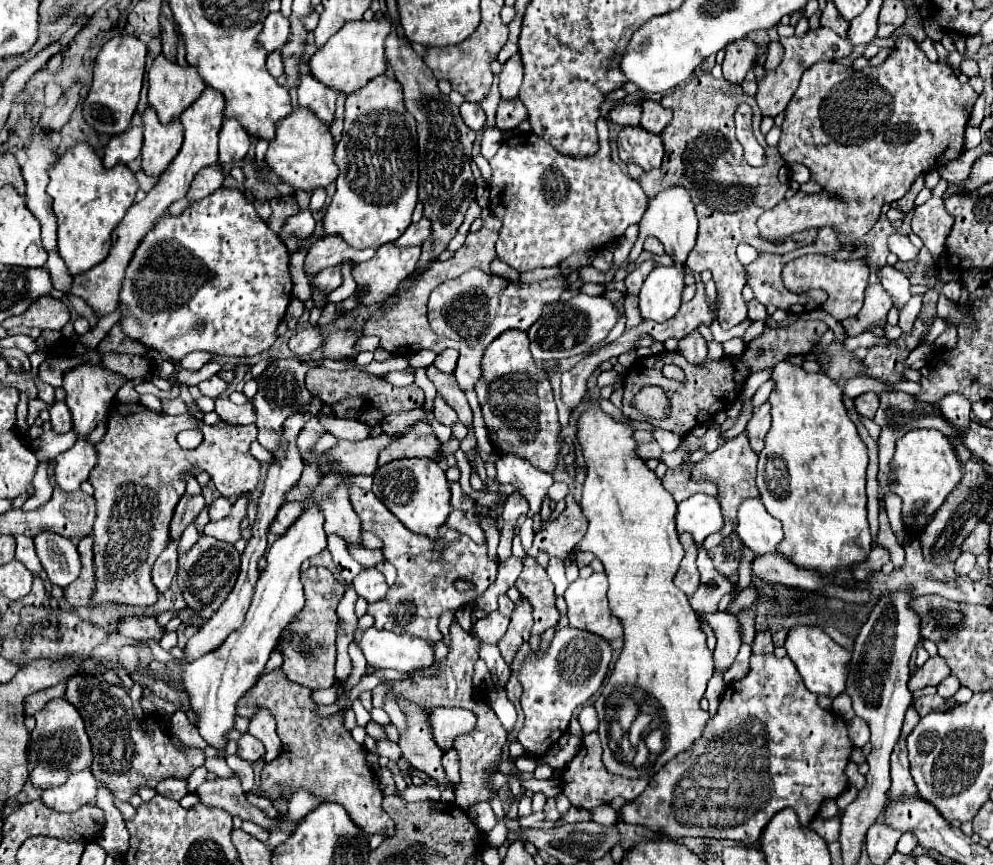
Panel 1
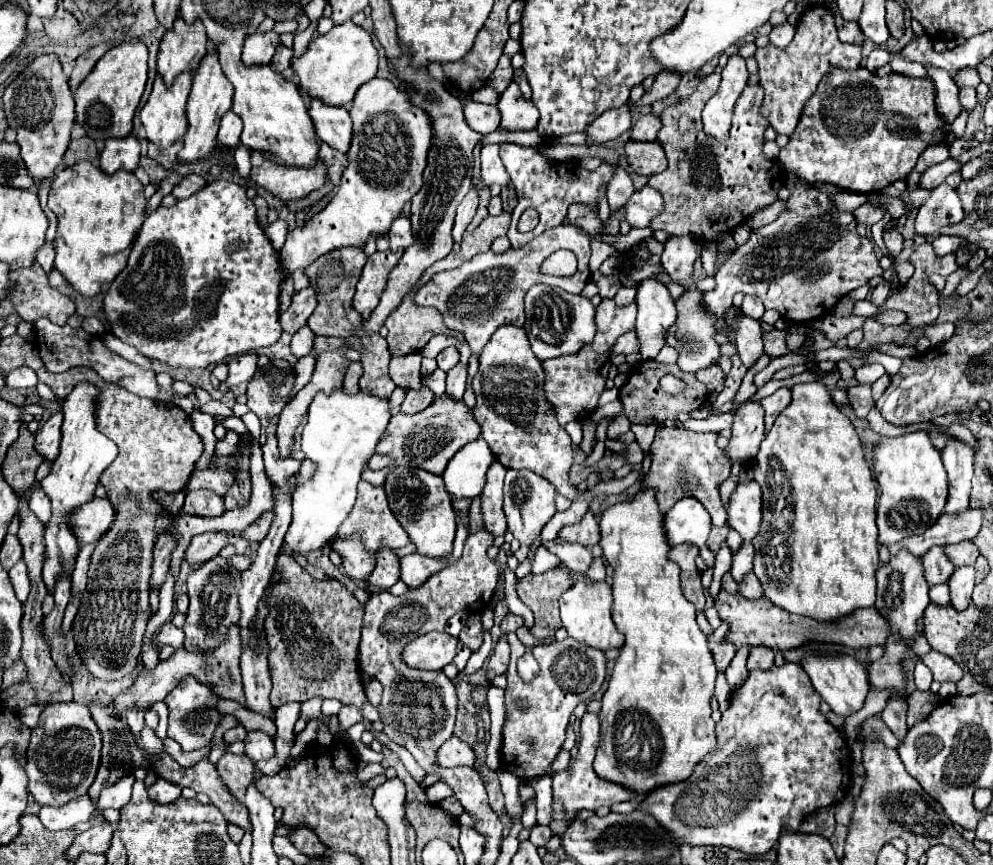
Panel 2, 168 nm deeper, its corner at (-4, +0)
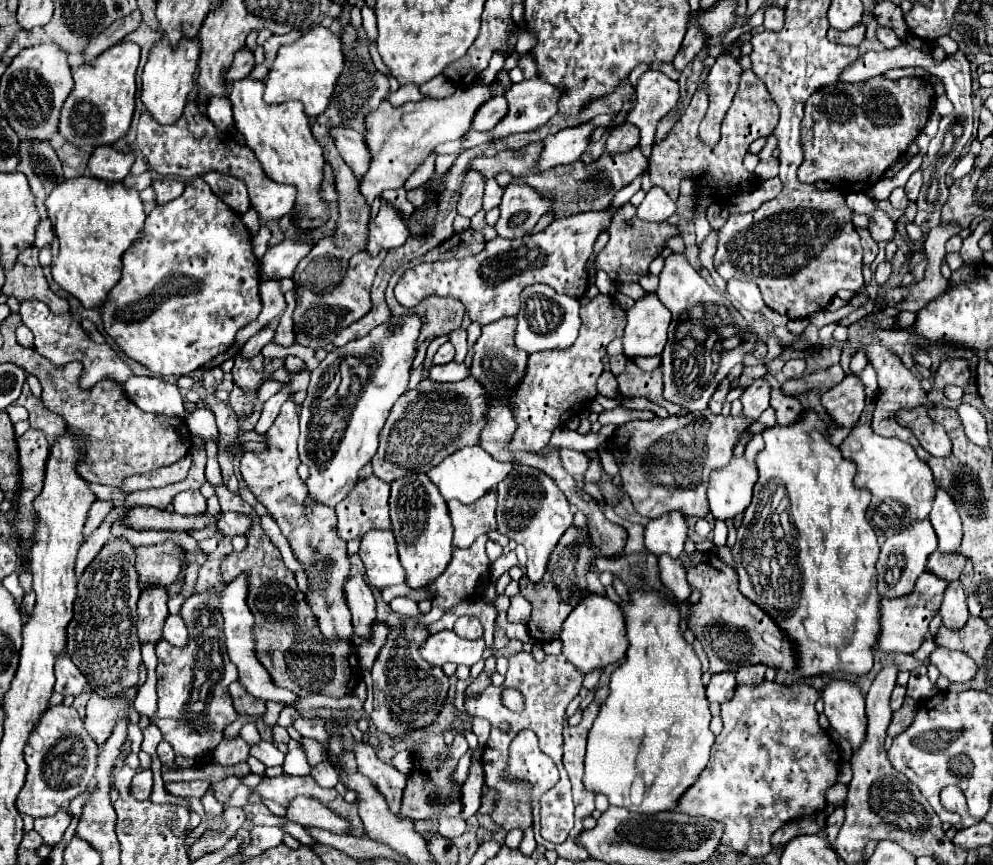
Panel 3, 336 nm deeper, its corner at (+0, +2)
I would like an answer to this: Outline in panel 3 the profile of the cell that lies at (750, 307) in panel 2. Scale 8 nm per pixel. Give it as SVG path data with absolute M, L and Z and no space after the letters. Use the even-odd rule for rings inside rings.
M729 280L727 282L727 292L749 312L759 312L765 308L763 298L759 288L753 282L743 282L743 280Z

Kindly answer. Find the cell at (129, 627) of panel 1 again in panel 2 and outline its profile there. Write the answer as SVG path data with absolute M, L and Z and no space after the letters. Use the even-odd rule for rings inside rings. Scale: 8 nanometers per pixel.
M167 622L167 624L161 626L161 630L159 630L159 634L157 634L159 650L161 650L163 646L167 646L167 644L173 646L173 648L179 648L179 646L183 644L183 638L185 638L183 630L181 630L181 628L175 628L171 622Z

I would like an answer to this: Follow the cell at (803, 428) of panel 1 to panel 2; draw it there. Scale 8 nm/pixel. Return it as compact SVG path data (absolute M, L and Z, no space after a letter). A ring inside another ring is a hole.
M809 382L809 384L797 384L793 386L793 402L783 410L783 414L775 420L773 428L765 434L765 440L759 446L759 452L753 462L755 470L755 480L761 484L763 492L763 524L761 534L753 538L753 548L755 548L755 558L753 558L753 574L759 578L761 588L763 588L763 598L767 598L771 604L789 610L791 614L801 614L815 618L817 622L837 622L839 618L855 612L857 608L869 608L875 604L875 572L879 568L879 542L877 542L877 526L875 526L875 504L877 504L877 490L875 482L871 478L871 468L869 462L863 456L863 448L859 442L859 436L845 418L837 406L833 404L827 388L821 382Z

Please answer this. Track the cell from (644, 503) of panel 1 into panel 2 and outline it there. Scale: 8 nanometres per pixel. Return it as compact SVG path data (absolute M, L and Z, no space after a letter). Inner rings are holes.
M653 490L639 492L631 502L619 502L609 506L601 516L601 548L607 558L607 562L613 566L613 622L615 626L625 634L625 646L621 648L621 654L615 662L615 668L609 678L609 688L603 694L603 708L599 712L601 722L601 736L597 746L597 756L593 762L595 774L603 780L617 782L631 790L637 796L637 802L641 802L649 792L657 790L659 786L675 784L687 780L695 766L715 748L717 736L715 736L715 720L711 718L711 698L715 688L715 662L707 646L707 636L699 630L695 620L695 606L687 602L687 598L681 592L679 586L679 566L671 560L667 560L667 552L671 550L667 546L665 534L663 534L663 514L659 512L659 506L655 502ZM625 712L643 712L647 714L659 728L661 740L663 740L663 752L657 764L643 764L635 762L623 762L621 754L615 746L615 730L617 720Z

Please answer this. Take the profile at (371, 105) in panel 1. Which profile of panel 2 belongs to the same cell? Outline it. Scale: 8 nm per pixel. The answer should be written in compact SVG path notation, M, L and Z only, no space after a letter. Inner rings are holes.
M373 78L363 84L353 100L353 144L347 152L349 166L331 202L305 226L287 234L279 252L283 268L295 272L319 256L343 248L361 246L371 234L383 236L413 194L423 186L423 170L433 140L433 126L425 110L411 104L391 80Z

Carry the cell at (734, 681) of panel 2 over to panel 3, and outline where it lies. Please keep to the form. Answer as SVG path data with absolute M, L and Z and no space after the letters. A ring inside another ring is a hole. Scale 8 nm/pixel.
M719 672L711 678L709 686L707 686L707 698L709 702L725 702L733 696L735 692L735 672Z

